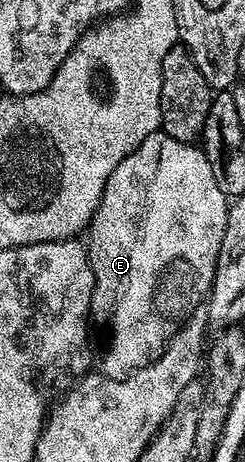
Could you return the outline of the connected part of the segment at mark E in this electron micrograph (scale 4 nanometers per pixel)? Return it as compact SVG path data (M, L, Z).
M162 130L149 134L145 142L141 142L141 146L137 146L137 150L133 150L133 154L126 156L113 170L113 174L109 174L103 197L93 214L89 231L86 233L87 240L85 239L87 256L91 260L91 269L95 279L91 295L91 320L94 331L97 333L97 360L98 363L99 360L103 363L102 375L114 380L123 380L133 372L148 368L153 361L159 359L176 330L192 316L196 308L206 301L211 284L215 281L219 253L223 250L228 207L229 198L221 194L221 189L217 186L217 178L213 178L213 166L209 166L209 158L203 152L202 147L177 142L177 138L169 138L169 134L165 134Z

